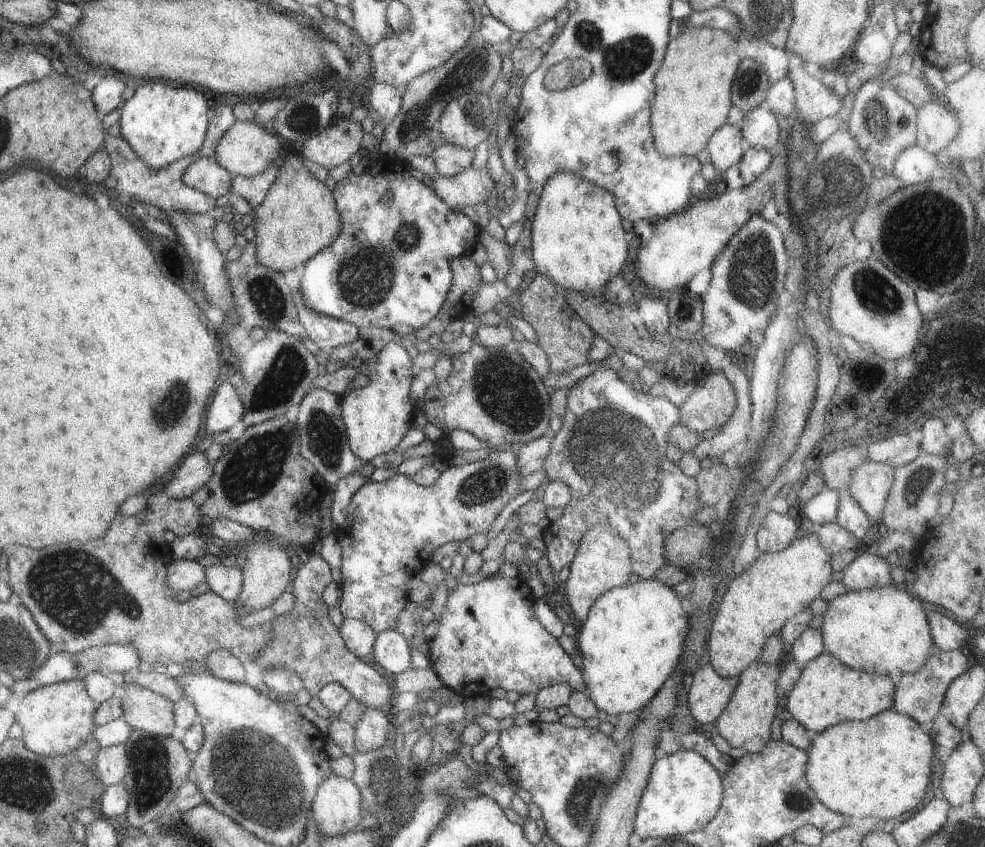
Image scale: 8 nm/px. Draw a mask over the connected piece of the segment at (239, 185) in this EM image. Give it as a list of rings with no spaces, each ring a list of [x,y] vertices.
[[[275,163],[269,164],[269,168],[265,168],[257,176],[235,175],[231,180],[230,192],[243,198],[249,204],[251,210],[255,210],[265,197],[265,192],[268,192],[275,182],[278,168],[279,163]]]

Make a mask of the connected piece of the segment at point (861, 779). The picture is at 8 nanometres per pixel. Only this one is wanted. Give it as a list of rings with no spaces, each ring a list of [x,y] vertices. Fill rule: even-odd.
[[[882,711],[874,716],[871,716],[869,719],[861,721],[842,721],[838,724],[833,724],[828,728],[825,728],[825,731],[819,732],[817,736],[811,740],[811,744],[806,750],[808,759],[805,763],[805,778],[808,782],[808,785],[811,787],[811,790],[814,792],[814,795],[817,797],[817,800],[830,811],[845,815],[846,817],[861,818],[866,816],[872,816],[877,820],[887,820],[889,818],[895,818],[907,810],[915,808],[919,804],[919,800],[923,798],[923,793],[927,788],[929,782],[935,782],[936,779],[936,758],[937,751],[935,750],[935,744],[929,738],[929,729],[917,725],[911,718],[897,714],[895,712]]]

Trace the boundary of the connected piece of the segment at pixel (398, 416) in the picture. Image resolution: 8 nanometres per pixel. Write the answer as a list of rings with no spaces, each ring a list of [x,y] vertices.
[[[388,343],[377,354],[363,361],[363,365],[370,370],[365,375],[367,384],[348,390],[338,398],[338,406],[349,449],[353,456],[365,464],[399,444],[411,429],[415,410],[409,401],[409,390],[414,377],[411,374],[411,358],[402,344]]]

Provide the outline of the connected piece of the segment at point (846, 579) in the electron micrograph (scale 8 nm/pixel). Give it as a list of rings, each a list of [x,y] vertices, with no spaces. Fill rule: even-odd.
[[[857,554],[839,572],[841,572],[839,582],[848,591],[892,585],[889,577],[888,563],[875,554]]]

